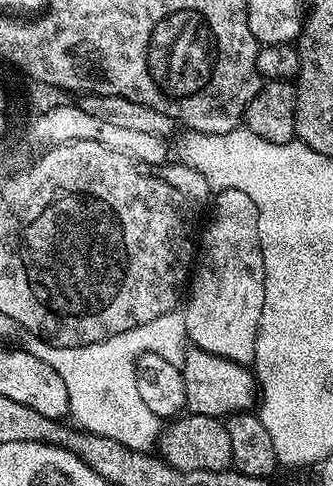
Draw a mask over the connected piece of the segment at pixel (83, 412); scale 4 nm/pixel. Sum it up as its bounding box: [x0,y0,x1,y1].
[25,312,190,453]

